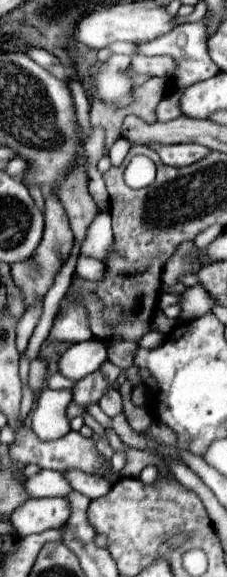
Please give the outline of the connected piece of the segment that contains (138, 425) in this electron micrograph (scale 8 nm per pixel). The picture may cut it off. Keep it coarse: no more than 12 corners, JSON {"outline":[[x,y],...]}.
{"outline":[[129,379],[119,389],[123,413],[135,431],[143,432],[152,423],[146,408],[133,405]]}

